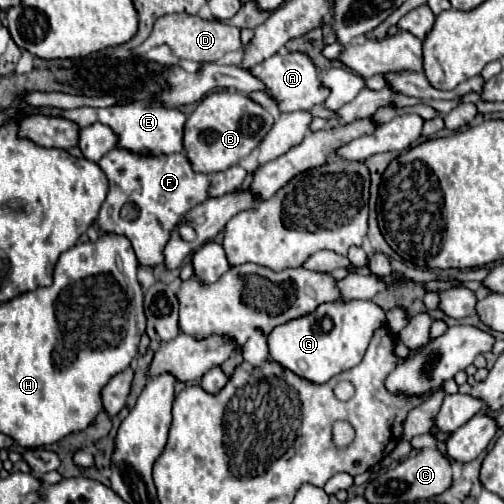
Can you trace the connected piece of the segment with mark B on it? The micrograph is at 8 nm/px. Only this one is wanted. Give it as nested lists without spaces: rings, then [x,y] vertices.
[[[236,90],[212,92],[198,102],[196,110],[186,120],[184,150],[196,172],[220,172],[246,158],[266,138],[272,126],[274,118],[270,116],[270,112],[254,102],[248,94]]]

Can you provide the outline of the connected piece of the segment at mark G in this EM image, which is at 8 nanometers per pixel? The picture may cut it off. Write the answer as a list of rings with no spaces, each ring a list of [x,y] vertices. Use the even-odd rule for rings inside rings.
[[[372,300],[324,302],[314,312],[292,318],[268,334],[270,358],[280,362],[284,368],[290,368],[294,374],[322,384],[332,376],[354,368],[362,360],[374,330],[382,324],[386,324],[386,314]]]

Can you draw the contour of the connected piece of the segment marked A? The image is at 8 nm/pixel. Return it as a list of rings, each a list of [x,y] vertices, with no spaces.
[[[288,52],[288,54],[274,54],[266,58],[264,62],[256,64],[250,70],[254,76],[258,76],[268,92],[278,100],[280,112],[294,112],[294,110],[308,110],[310,104],[324,104],[324,100],[330,94],[330,88],[326,88],[320,80],[320,70],[314,64],[314,60],[304,52]]]

